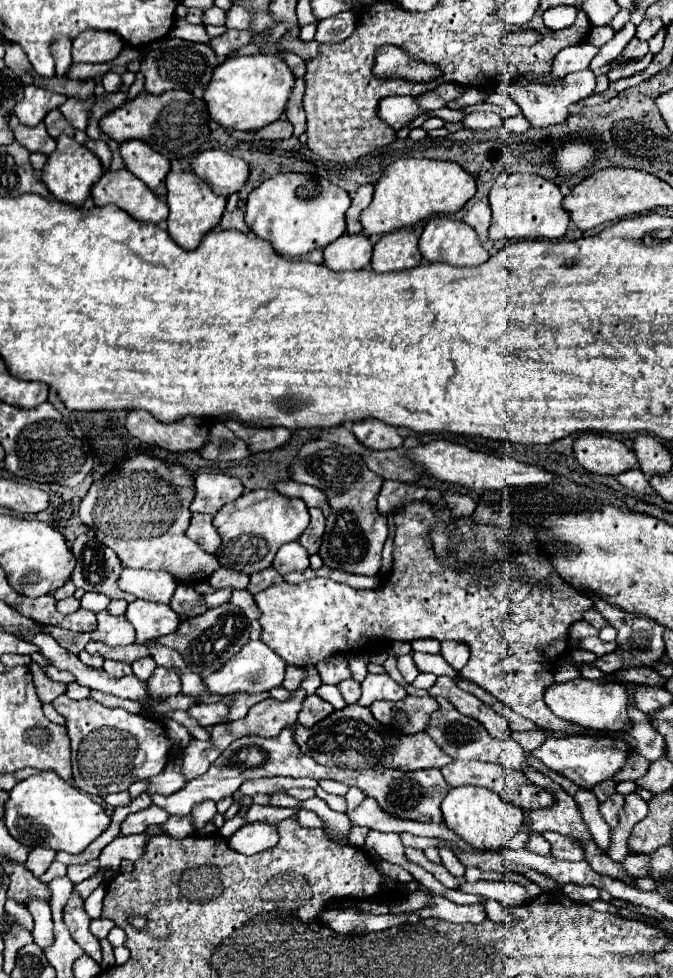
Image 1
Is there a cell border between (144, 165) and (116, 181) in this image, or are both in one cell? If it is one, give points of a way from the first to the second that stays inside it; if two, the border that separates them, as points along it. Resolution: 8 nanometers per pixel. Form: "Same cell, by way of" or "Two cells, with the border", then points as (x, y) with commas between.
Two cells, with the border (124, 167), (127, 168), (127, 170), (130, 170), (133, 174), (135, 174), (135, 176), (137, 176), (139, 180), (142, 180), (161, 200), (166, 201)

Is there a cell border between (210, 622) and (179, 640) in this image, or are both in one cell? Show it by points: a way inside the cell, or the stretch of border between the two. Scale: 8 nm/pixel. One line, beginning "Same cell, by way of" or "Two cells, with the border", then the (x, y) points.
Same cell, by way of (193, 632)

